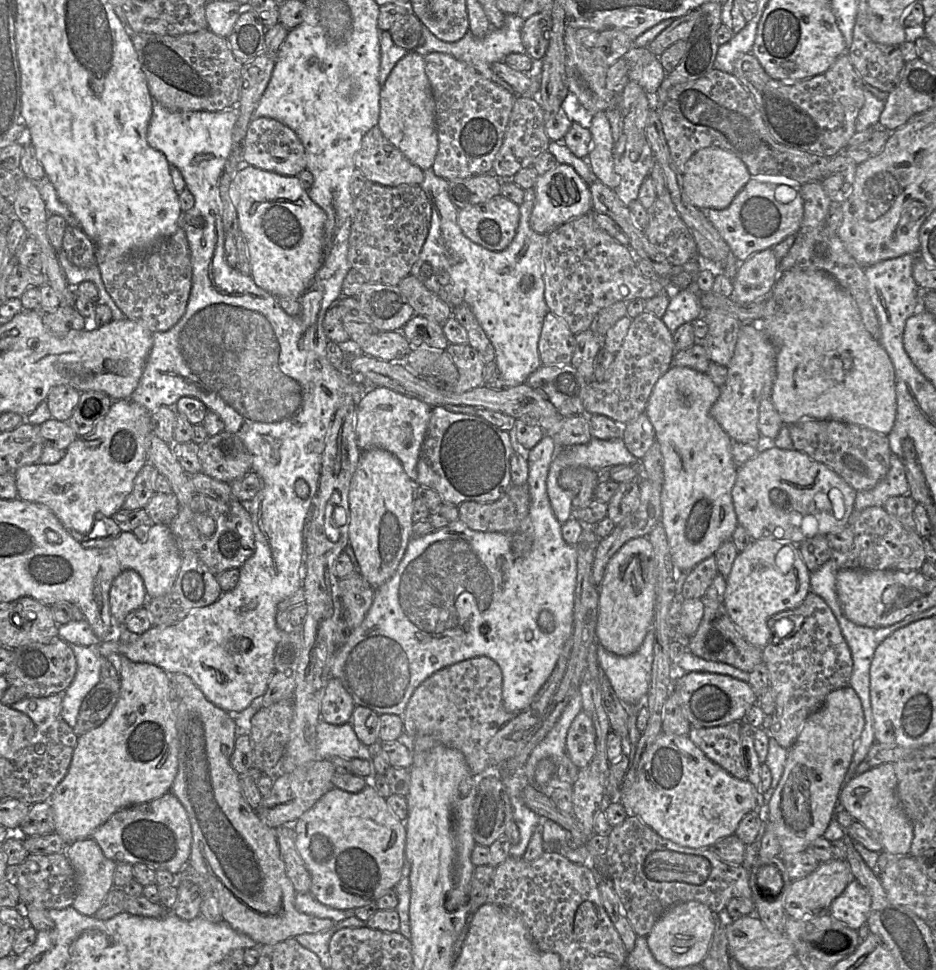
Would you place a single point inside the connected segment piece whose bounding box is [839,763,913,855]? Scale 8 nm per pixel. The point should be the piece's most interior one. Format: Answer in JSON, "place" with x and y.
{"place":[871,798]}

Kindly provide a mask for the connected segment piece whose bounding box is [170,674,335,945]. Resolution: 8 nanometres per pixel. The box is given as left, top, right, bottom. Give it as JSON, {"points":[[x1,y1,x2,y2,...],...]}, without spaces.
{"points":[[184,674,170,675,176,694,176,726,179,739,178,772,170,793,185,808,191,825,192,843,188,864,213,886,222,919,234,930,252,938,258,945,275,944,297,935,330,929,335,922,299,912,294,904,296,891,286,874,275,829,264,824,246,802,239,774,232,768,231,756,239,733,230,713,210,702]]}

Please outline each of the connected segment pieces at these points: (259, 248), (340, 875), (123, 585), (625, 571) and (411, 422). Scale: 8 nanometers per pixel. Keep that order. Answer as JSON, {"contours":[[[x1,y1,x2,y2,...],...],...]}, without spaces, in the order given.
{"contours":[[[243,164,234,174,230,195,248,246,250,275,255,284,275,297,299,299,322,264,326,212,311,200,297,176,281,175,248,164]],[[371,782,358,793,332,787,292,825,295,844,311,878,310,893,322,904,338,910,355,910,393,890,405,863,404,823,390,810]],[[133,569,122,571,112,582,109,594,112,618,124,625,132,611,145,605,148,600,142,577]],[[647,537,627,541,609,560,599,585,597,642,618,656,633,654,641,646,654,619,655,559]],[[385,387,370,388,355,410,356,443,361,452,382,449,392,453,412,480,417,478,417,462,432,408,426,403]]]}

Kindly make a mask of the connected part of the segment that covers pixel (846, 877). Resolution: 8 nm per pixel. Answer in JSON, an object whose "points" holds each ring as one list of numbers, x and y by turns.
{"points":[[832,859,820,863,818,868,806,877,792,881,784,901,787,916,801,920,829,914,831,903,844,891,852,879,855,878,846,860]]}

